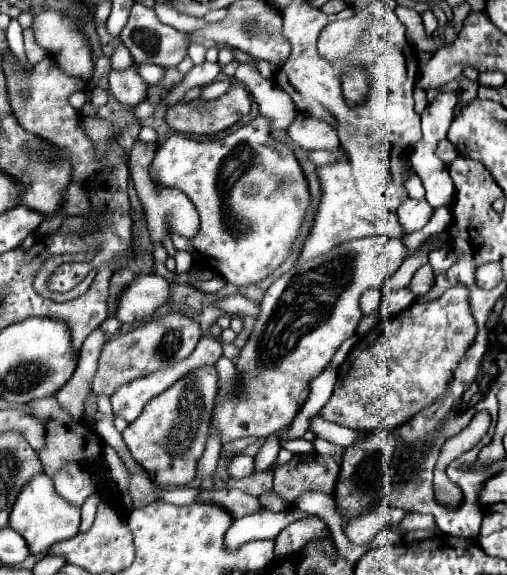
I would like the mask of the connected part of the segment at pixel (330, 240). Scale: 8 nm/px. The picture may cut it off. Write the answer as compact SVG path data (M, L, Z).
M348 160L320 166L318 176L320 176L324 194L314 220L314 228L302 248L302 256L298 262L306 262L316 254L328 252L332 250L332 246L338 246L344 240L364 238L364 236L402 236L402 226L398 222L396 212L392 212L386 206L386 190L380 188L380 190L372 190L370 194L360 190Z

